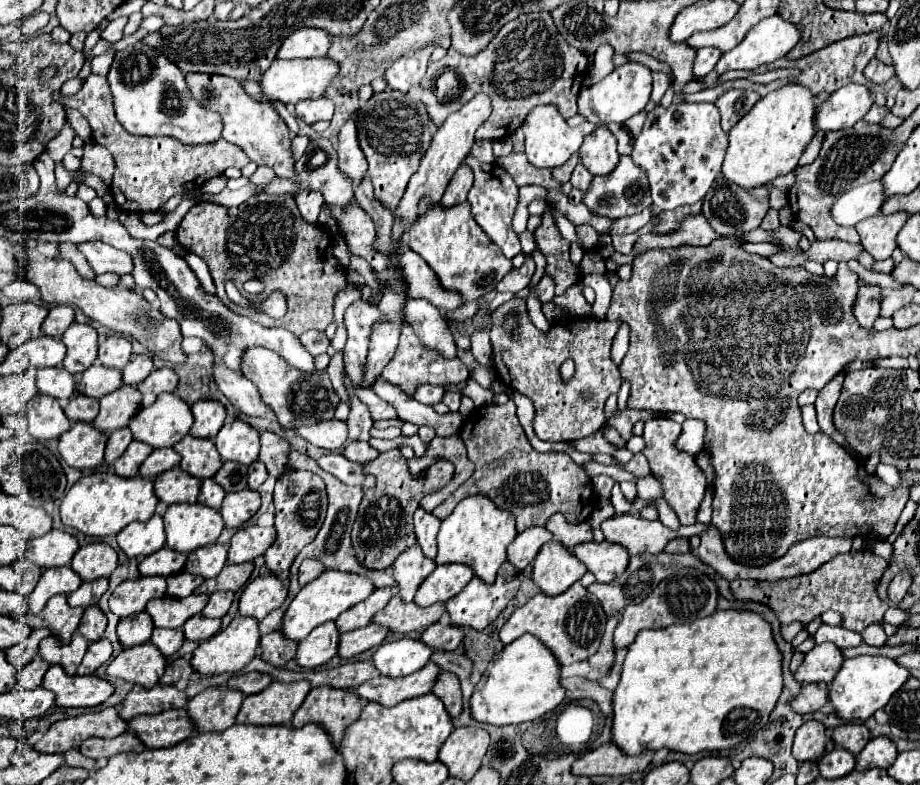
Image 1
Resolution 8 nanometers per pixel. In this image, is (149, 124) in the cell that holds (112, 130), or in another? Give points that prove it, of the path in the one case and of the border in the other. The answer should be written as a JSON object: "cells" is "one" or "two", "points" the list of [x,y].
{"cells":"two","points":[[107,76],[116,117],[128,133],[132,133],[135,136],[170,136],[171,138],[179,139],[179,142],[182,143],[190,145],[200,144]]}

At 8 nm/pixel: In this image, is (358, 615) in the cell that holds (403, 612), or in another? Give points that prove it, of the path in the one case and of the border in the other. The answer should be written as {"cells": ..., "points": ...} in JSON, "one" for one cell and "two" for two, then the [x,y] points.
{"cells":"two","points":[[373,622],[374,615],[377,615],[378,611],[386,607],[395,592]]}

